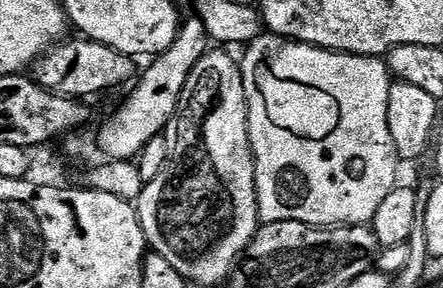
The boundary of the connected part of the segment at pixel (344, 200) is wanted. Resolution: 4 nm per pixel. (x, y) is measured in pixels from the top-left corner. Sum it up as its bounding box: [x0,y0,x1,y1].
[239,33,399,227]

